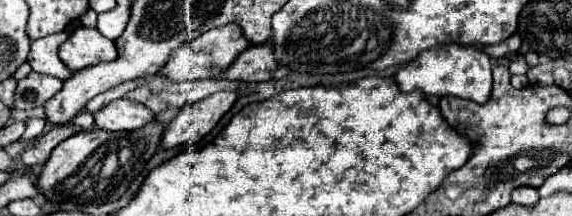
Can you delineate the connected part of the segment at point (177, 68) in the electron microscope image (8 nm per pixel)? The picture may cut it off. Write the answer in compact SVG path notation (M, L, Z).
M234 23L210 29L204 35L192 39L190 43L180 45L170 55L166 67L160 71L160 75L174 83L192 83L192 81L200 81L200 79L214 79L214 75L222 75L222 71L226 71L226 67L230 67L248 45L250 43L244 39L242 29Z

